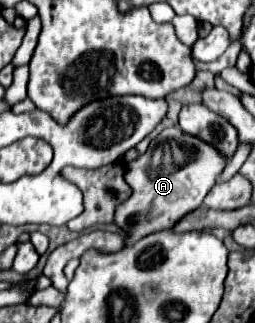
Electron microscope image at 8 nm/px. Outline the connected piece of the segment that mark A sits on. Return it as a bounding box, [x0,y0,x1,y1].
[115,126,225,244]

